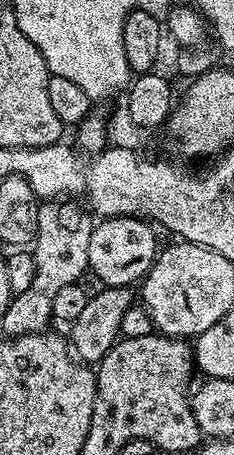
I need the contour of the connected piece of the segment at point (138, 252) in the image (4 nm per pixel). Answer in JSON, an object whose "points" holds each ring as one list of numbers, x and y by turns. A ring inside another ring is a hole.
{"points":[[104,218,96,221,89,236,89,260,87,261,90,273,100,278,104,287,122,286,134,287,149,272,155,262,157,245,152,223,142,218]]}

